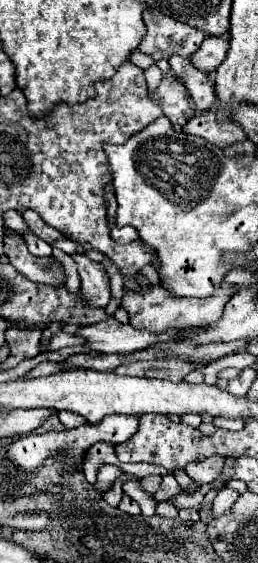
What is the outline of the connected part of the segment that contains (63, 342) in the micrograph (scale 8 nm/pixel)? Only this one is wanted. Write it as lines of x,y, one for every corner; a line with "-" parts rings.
58,333
50,339
50,345
44,347
40,345
42,351
58,351
58,349
64,349
64,347
80,347
84,345
84,339
80,339
78,335
68,335
68,333

